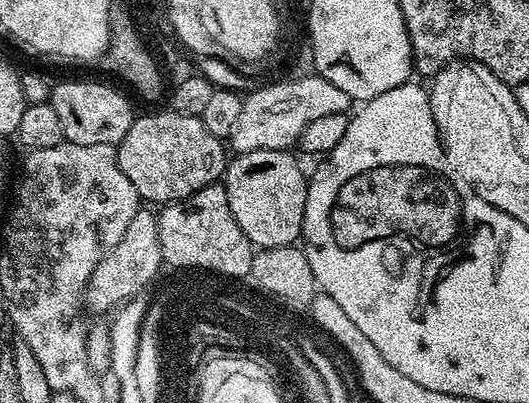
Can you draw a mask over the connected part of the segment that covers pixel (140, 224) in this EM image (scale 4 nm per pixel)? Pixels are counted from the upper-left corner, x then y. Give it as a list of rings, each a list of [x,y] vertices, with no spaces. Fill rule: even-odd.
[[[141,209],[136,213],[125,228],[121,241],[97,261],[97,269],[93,269],[93,277],[89,277],[87,292],[83,295],[86,310],[114,312],[139,292],[146,292],[147,286],[158,277],[159,267],[164,266],[159,220],[154,210],[147,210],[151,209]]]

